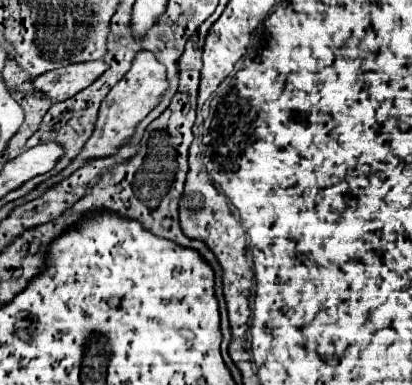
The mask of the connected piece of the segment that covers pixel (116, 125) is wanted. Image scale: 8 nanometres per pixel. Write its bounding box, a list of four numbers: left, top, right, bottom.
[59,51,167,175]

